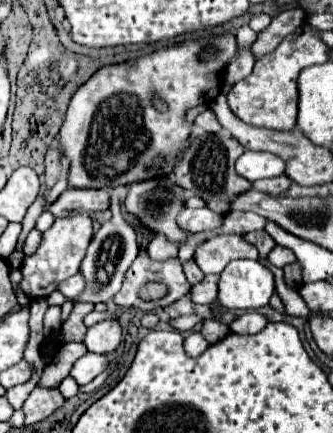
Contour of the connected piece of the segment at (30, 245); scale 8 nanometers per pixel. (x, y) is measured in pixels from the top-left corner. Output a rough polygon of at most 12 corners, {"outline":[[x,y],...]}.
{"outline":[[33,229],[25,241],[23,253],[33,255],[41,241],[41,231]]}

